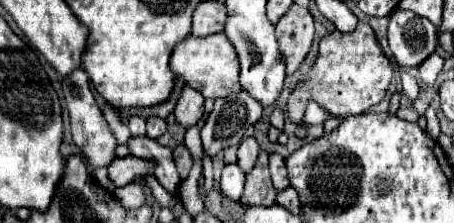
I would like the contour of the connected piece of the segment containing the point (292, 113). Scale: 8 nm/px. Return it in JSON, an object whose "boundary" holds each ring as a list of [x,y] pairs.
{"boundary":[[[358,22],[356,30],[344,36],[342,32],[332,32],[320,40],[320,54],[312,68],[310,80],[296,88],[288,100],[288,116],[292,122],[300,124],[308,100],[318,102],[330,116],[346,118],[368,112],[376,106],[388,90],[392,80],[392,64],[382,54],[380,44],[366,22]]]}

